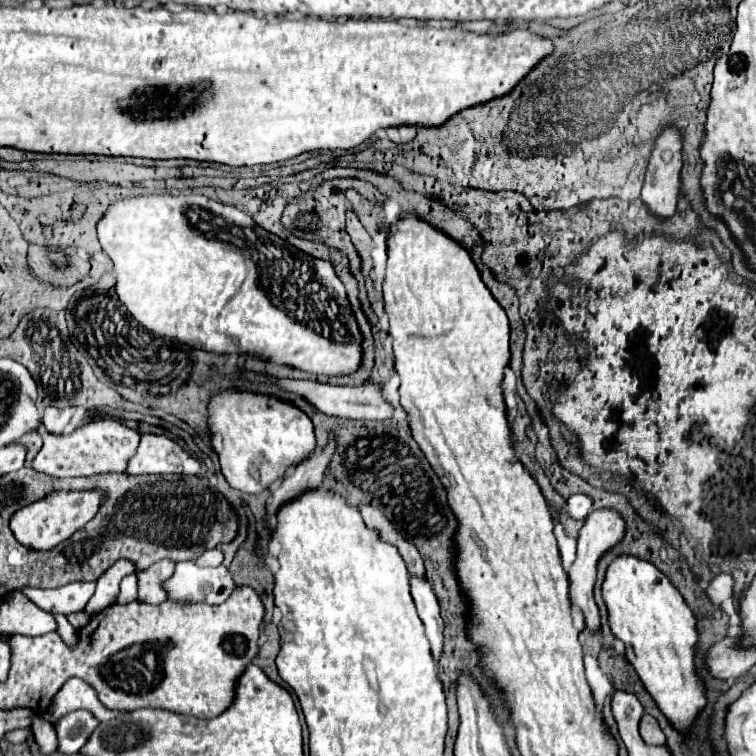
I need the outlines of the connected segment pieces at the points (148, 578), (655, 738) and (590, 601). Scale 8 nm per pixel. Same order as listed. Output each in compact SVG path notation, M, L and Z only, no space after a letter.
M168 559L138 573L138 601L158 605L167 600L162 584L174 574L174 562Z
M644 714L642 722L640 722L640 734L648 744L666 744L666 736L660 730L656 718L652 718L650 714Z
M598 508L598 510L594 510L588 516L586 524L582 526L582 530L580 530L578 554L576 554L576 560L574 560L572 568L570 568L570 600L582 612L582 616L586 620L586 626L590 630L598 630L598 626L600 626L598 606L594 602L594 584L596 584L598 560L608 550L612 550L616 544L620 544L624 534L626 534L626 520L624 520L624 516L616 508Z

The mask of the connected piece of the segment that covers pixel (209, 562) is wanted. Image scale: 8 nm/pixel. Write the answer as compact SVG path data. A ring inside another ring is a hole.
M212 548L212 550L206 550L206 554L196 560L196 564L198 566L220 566L222 560L224 560L222 550L220 548Z

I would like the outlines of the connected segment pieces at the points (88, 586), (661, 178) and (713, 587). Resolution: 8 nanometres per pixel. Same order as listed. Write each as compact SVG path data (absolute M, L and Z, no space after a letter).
M70 582L60 588L46 588L46 590L36 590L36 588L24 588L22 592L42 610L50 614L74 614L82 612L88 604L88 600L94 596L96 582Z
M664 130L648 164L642 202L646 204L648 212L660 220L676 214L678 174L682 170L680 150L682 142L678 142L678 130Z
M718 574L708 584L708 598L718 606L734 594L734 578L730 574Z

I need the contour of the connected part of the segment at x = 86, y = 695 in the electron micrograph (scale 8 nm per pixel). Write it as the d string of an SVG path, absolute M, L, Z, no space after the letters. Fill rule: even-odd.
M70 678L64 682L64 686L56 692L56 696L52 698L52 704L50 708L42 714L42 718L46 718L48 722L58 722L62 716L66 716L68 712L74 712L74 710L90 710L92 714L96 714L98 720L110 720L110 718L116 718L120 716L122 712L114 712L114 710L108 710L98 698L96 698L96 692L90 684L86 684L84 680L80 678Z

